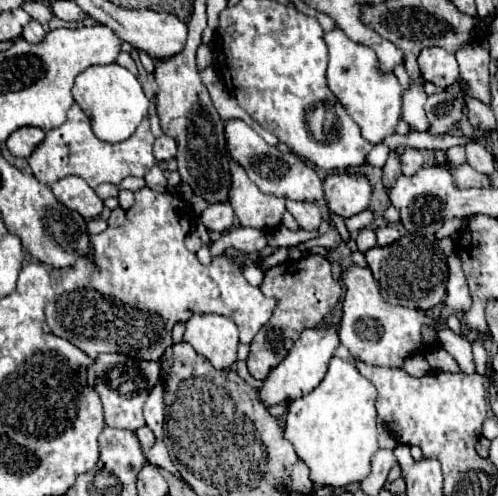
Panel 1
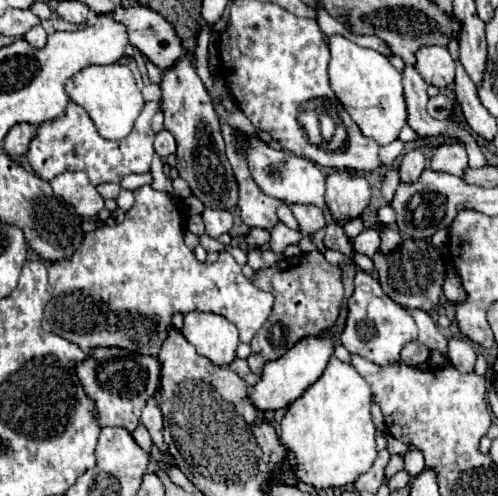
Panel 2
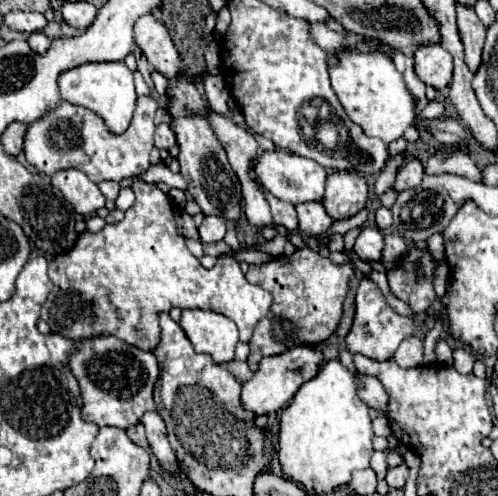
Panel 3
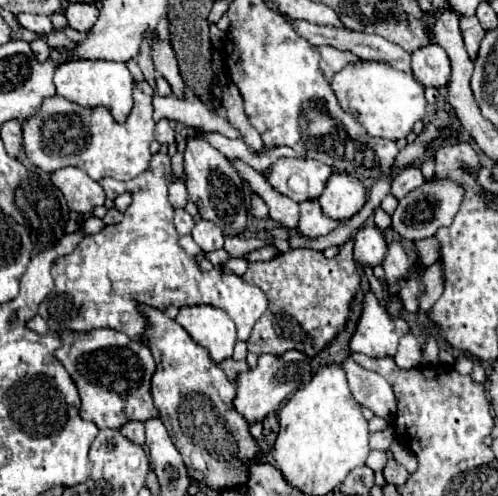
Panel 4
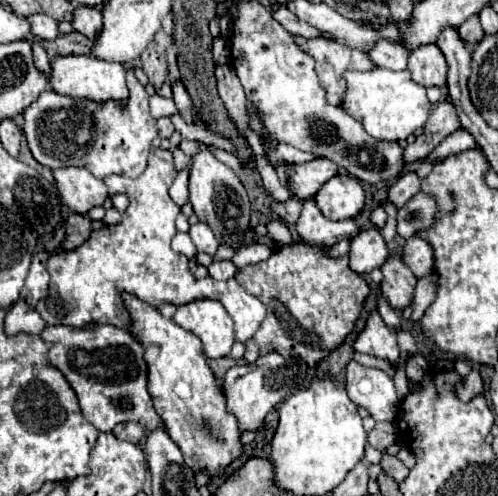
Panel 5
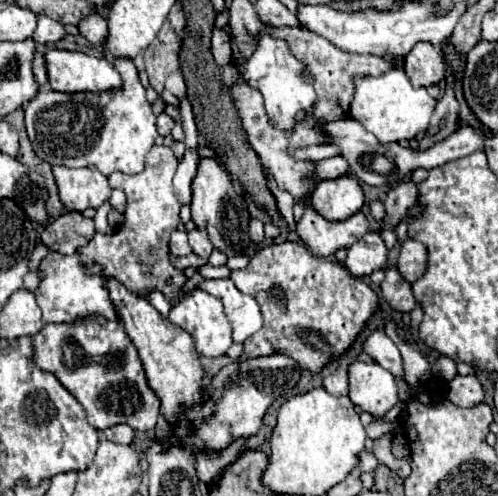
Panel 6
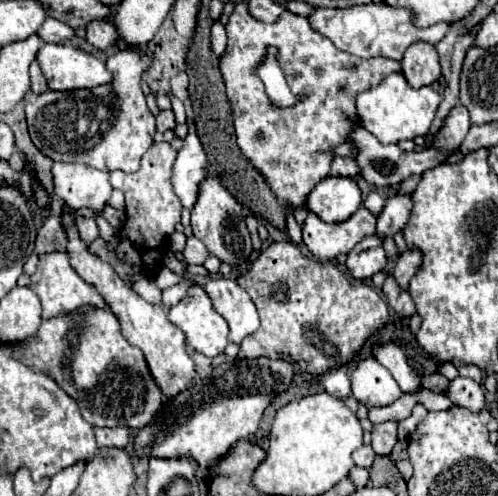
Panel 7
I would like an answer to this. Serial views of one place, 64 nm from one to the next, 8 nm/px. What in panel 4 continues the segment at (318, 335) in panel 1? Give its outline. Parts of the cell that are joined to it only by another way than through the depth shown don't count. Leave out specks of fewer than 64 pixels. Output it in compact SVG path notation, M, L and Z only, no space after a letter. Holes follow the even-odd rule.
M286 352L282 356L274 356L274 354L262 354L258 360L256 368L250 368L246 372L240 372L234 378L234 386L236 386L236 396L232 400L234 410L244 416L244 420L248 424L260 422L264 420L270 412L274 412L286 398L290 392L298 390L300 384L300 376L308 376L310 374L310 358L302 352Z

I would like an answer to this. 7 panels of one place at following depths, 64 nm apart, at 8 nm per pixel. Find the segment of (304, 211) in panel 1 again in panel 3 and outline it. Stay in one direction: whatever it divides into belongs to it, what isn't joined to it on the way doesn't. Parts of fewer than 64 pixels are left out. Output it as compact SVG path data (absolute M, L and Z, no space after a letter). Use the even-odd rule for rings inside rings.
M304 202L304 204L298 204L296 210L298 210L298 220L300 220L298 230L302 236L320 236L334 224L334 220L326 214L322 204Z

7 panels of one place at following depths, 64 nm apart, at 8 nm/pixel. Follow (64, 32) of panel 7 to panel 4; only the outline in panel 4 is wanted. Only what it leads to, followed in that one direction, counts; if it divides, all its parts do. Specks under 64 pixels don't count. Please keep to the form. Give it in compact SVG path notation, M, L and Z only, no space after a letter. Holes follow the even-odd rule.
M18 14L18 24L22 24L22 28L30 30L30 32L36 32L40 36L46 36L54 30L52 22L48 16L38 16L38 14Z

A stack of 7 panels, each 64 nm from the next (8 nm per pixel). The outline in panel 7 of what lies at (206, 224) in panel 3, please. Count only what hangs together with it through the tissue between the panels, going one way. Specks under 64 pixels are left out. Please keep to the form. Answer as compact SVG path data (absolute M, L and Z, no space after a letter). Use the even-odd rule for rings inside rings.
M190 236L188 242L186 242L186 248L184 248L184 262L186 264L202 264L206 258L208 258L208 250L206 246L196 238L196 236Z

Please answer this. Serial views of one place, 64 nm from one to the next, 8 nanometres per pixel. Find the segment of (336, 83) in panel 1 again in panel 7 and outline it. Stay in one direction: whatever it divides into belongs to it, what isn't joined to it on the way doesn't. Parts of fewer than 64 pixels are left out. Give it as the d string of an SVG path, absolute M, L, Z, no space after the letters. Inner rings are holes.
M390 74L376 88L358 94L356 110L360 124L374 134L382 144L396 144L400 140L412 140L416 136L426 136L430 132L432 120L436 118L436 110L442 102L442 96L434 92L430 86L422 86L414 90L408 86L406 78L398 74Z

